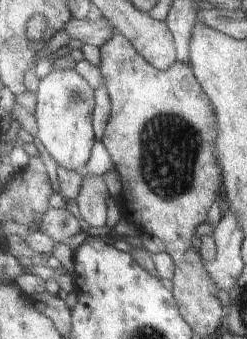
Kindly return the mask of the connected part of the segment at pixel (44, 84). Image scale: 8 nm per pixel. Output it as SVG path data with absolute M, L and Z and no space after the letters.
M64 67L50 68L49 72L40 78L35 113L39 127L38 137L57 166L84 172L84 167L89 162L97 141L93 126L96 106L95 89L76 70L64 69Z

